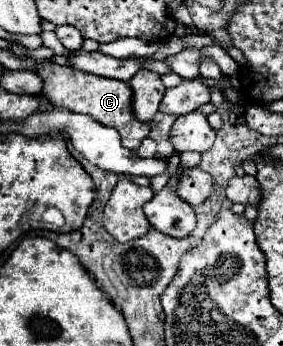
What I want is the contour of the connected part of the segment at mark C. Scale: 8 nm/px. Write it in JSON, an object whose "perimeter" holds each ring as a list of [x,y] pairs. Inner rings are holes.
{"perimeter":[[[39,62],[37,74],[45,82],[43,96],[53,106],[93,116],[99,124],[115,128],[121,134],[121,140],[123,140],[123,144],[129,150],[137,150],[141,140],[151,132],[151,122],[141,122],[133,114],[133,108],[131,108],[133,92],[131,92],[127,82],[119,82],[119,80],[113,80],[113,78],[101,78],[101,76],[93,76],[93,74],[85,74],[81,70],[73,70],[69,66],[59,66],[59,64],[53,64],[53,62]]]}

